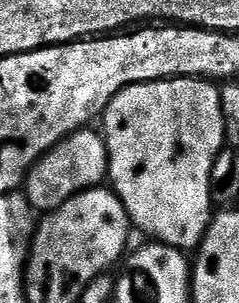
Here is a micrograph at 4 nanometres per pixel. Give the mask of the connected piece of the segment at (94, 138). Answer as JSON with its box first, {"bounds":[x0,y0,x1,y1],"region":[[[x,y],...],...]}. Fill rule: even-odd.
{"bounds":[25,130,108,214],"region":[[[80,130],[43,153],[29,169],[25,195],[36,213],[46,214],[59,208],[78,192],[98,188],[108,179],[107,143],[98,131]]]}

